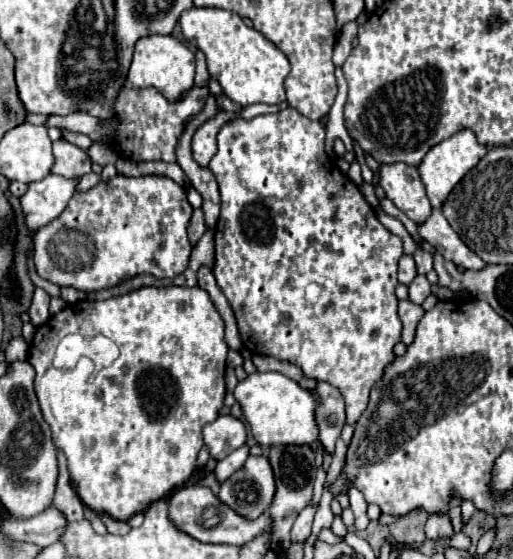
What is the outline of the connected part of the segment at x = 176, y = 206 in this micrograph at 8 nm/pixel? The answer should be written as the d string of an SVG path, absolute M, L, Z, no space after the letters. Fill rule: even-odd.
M116 175L110 181L100 181L86 193L76 193L60 217L40 227L34 235L34 265L42 279L56 285L72 285L82 291L96 291L112 287L122 279L152 273L158 279L180 275L190 257L190 241L186 227L192 217L192 207L186 199L184 187L168 177L124 177ZM60 227L72 227L72 231L84 231L92 239L92 263L80 267L80 271L60 271L48 255L48 243Z

